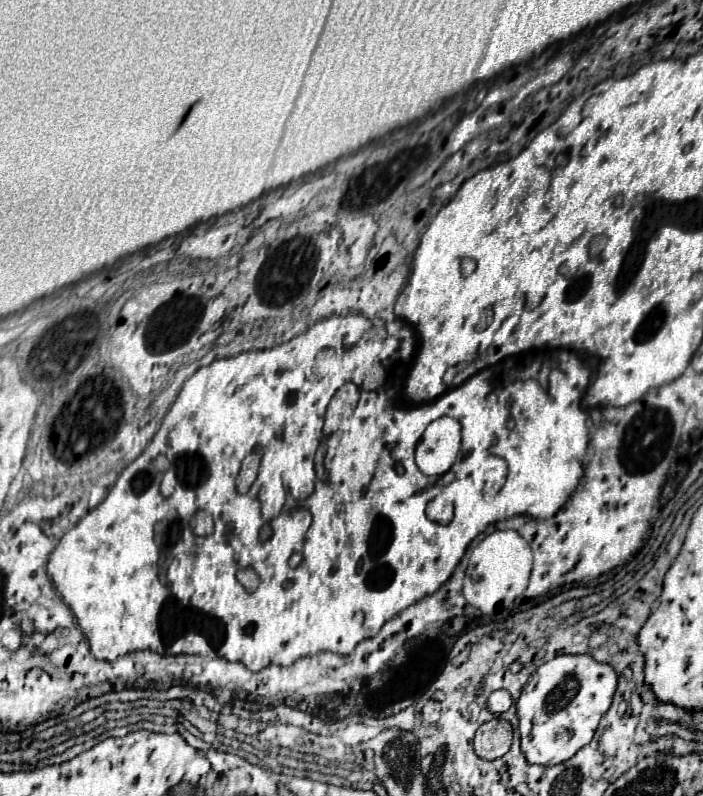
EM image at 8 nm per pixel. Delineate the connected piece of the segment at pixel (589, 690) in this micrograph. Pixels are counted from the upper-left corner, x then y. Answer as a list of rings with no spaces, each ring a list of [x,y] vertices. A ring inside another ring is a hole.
[[[564,654],[542,664],[522,688],[516,704],[522,754],[528,764],[562,764],[586,746],[594,738],[602,714],[612,704],[616,680],[616,672],[610,664],[600,664],[588,654]]]

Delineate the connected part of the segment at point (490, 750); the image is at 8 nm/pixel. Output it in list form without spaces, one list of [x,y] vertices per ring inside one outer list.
[[[494,718],[476,730],[474,750],[484,760],[496,760],[508,752],[512,744],[512,726],[506,720]]]

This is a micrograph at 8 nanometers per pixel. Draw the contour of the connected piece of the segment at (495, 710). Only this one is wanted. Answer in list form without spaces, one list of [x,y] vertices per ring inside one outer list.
[[[496,690],[492,692],[492,696],[488,698],[488,710],[496,716],[500,716],[502,712],[506,712],[512,706],[512,698],[506,690]]]

